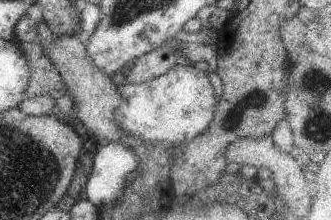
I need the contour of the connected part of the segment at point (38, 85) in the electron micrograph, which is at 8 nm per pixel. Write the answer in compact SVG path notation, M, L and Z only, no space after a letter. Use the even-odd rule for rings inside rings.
M19 42L19 48L29 63L28 83L24 90L26 97L49 95L54 100L66 94L66 84L40 42Z

